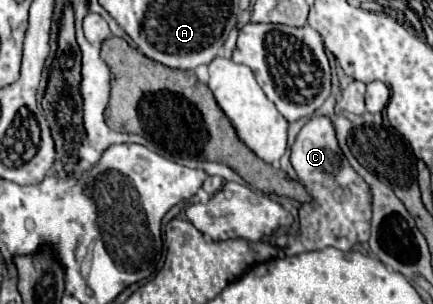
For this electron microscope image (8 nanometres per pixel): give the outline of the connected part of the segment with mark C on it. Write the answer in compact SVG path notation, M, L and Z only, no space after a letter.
M314 115L296 135L290 149L290 163L298 175L298 181L306 187L312 201L302 203L298 209L300 235L280 237L276 245L286 255L318 251L324 247L336 247L340 251L350 251L356 243L364 243L370 237L370 217L372 217L372 193L366 181L352 169L348 159L336 141L336 129L330 117Z

